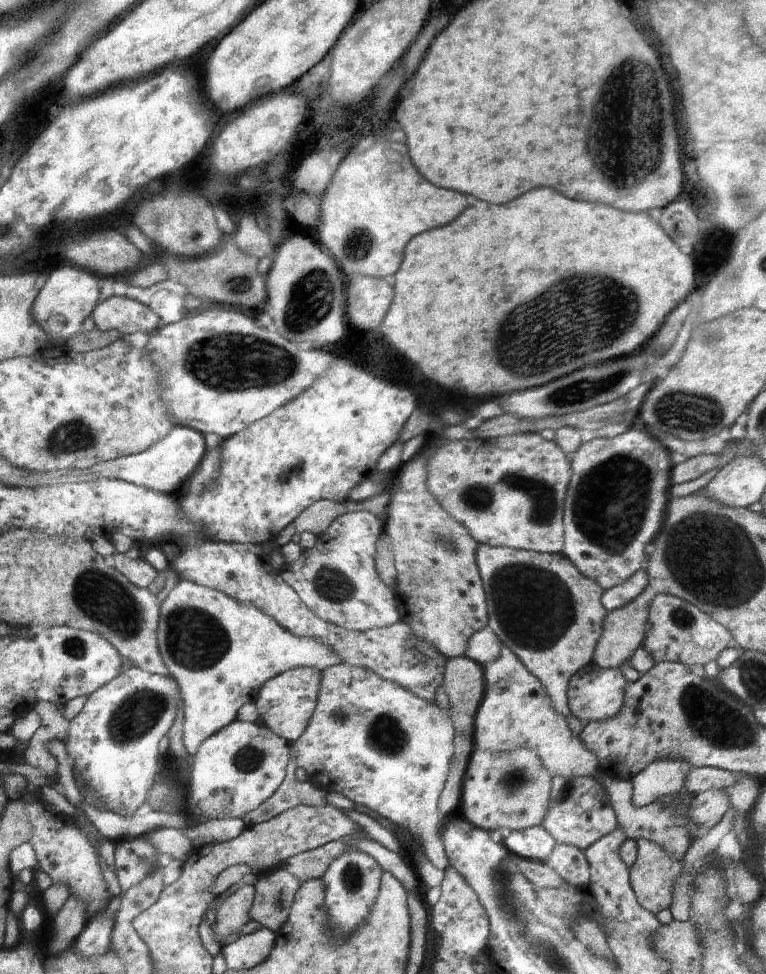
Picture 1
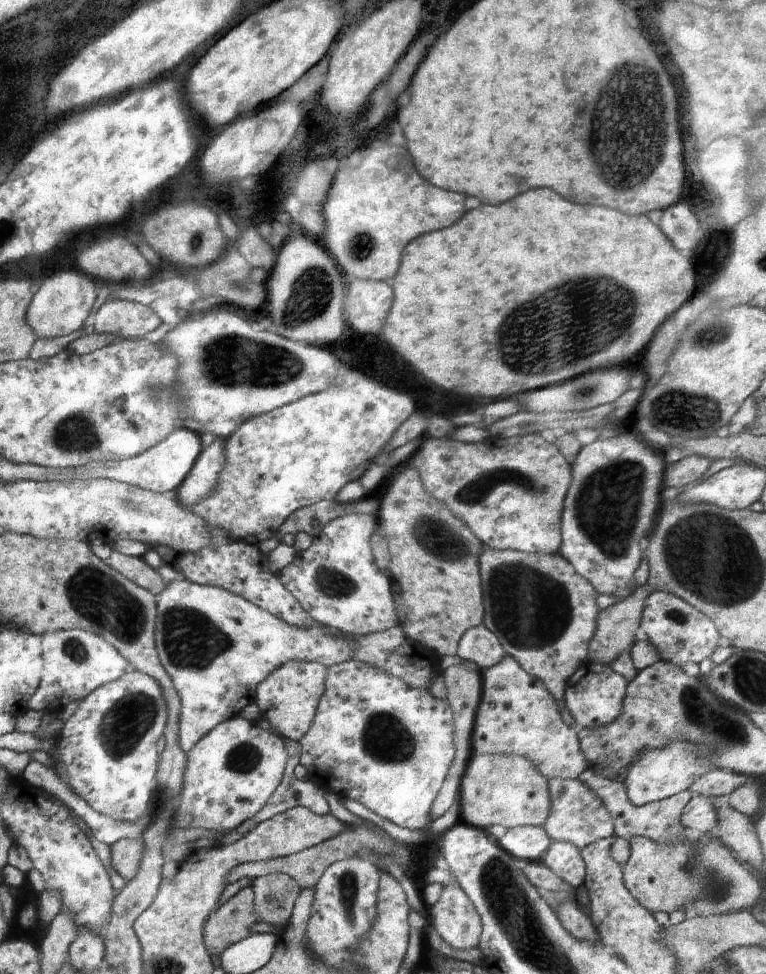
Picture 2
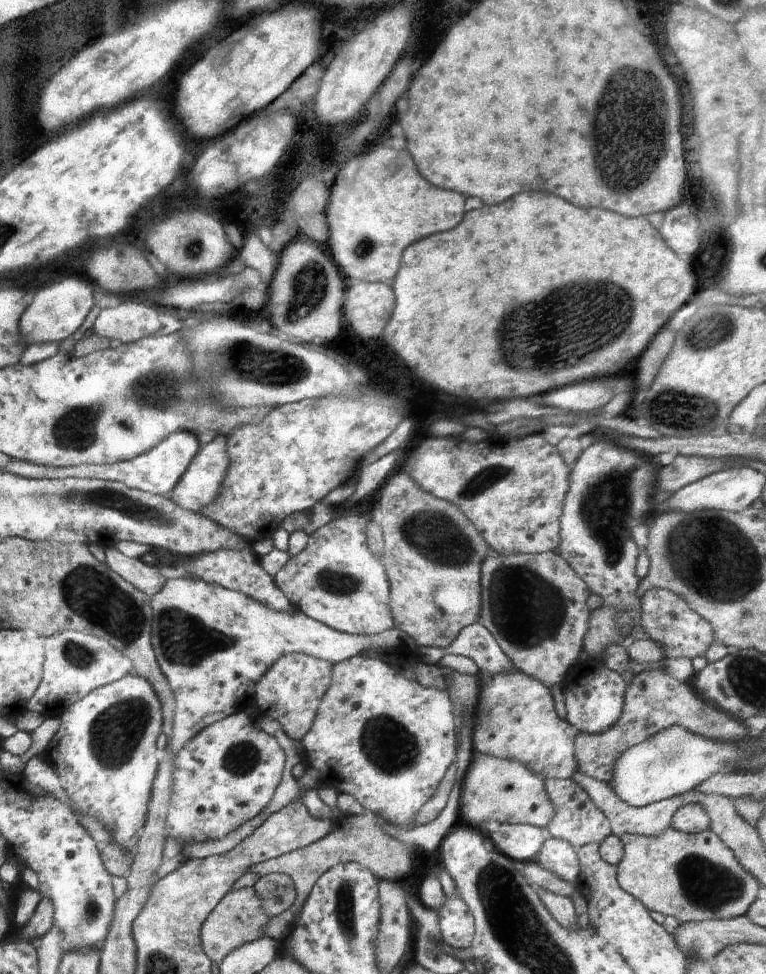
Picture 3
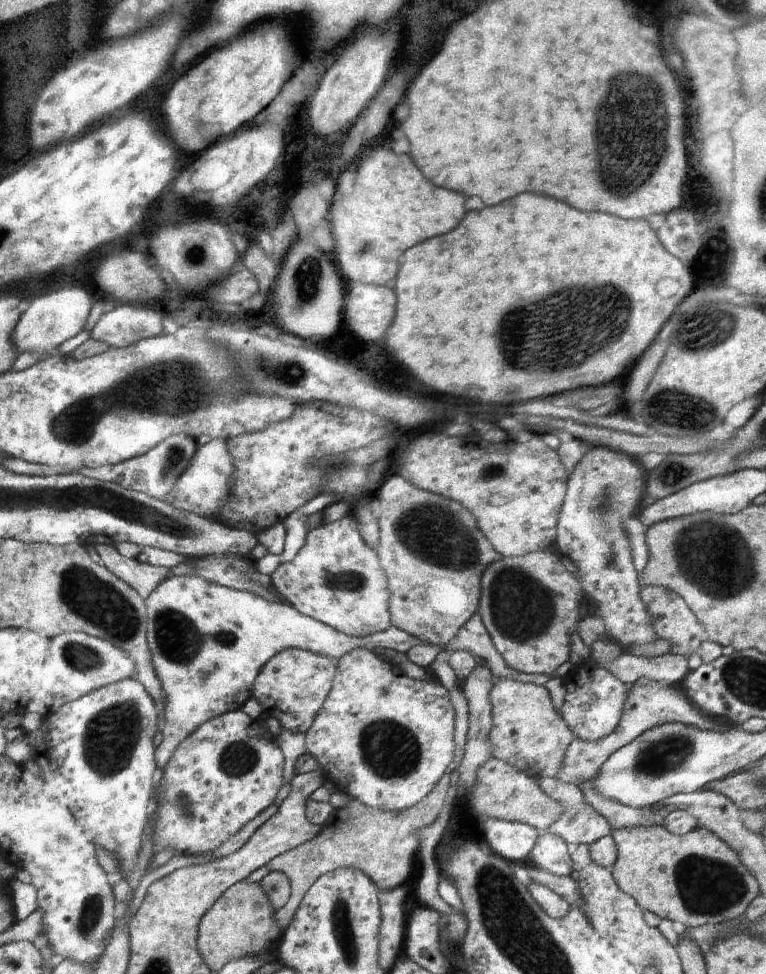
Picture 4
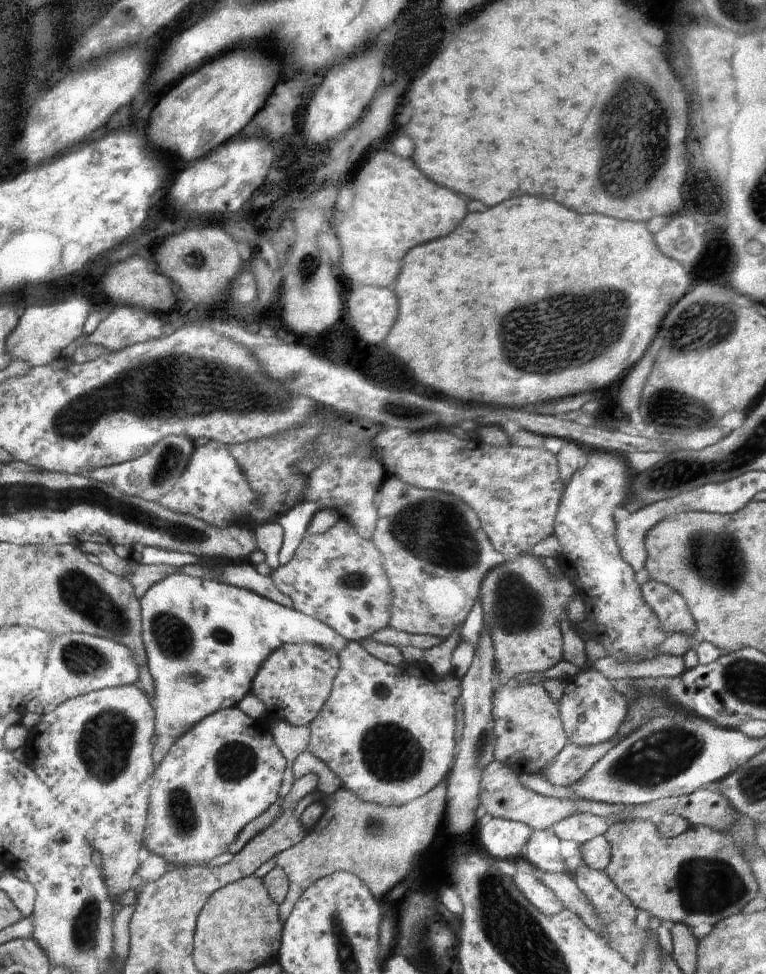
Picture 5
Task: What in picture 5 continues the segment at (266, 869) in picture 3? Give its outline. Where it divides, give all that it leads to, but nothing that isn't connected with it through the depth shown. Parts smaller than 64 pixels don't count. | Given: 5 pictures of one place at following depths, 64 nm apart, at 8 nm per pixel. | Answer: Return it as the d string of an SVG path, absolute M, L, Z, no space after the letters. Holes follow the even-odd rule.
M446 782L438 783L418 799L399 805L369 803L342 786L330 795L320 792L320 800L316 800L323 806L320 818L300 843L277 856L276 864L287 872L289 880L287 895L279 904L282 922L310 886L336 871L354 873L378 900L386 897L400 878L410 872L414 854L432 842L446 797Z

